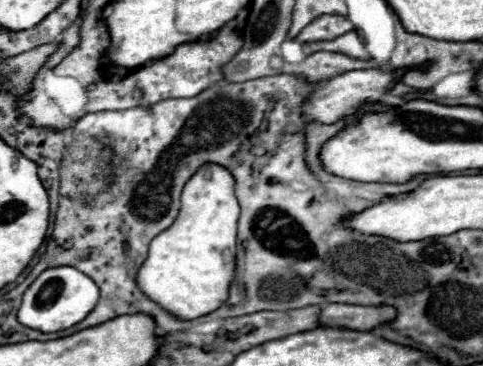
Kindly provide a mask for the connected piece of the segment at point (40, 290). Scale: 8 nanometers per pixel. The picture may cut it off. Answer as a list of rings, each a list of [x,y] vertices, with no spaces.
[[[51,267],[45,269],[23,293],[23,303],[17,313],[17,319],[25,327],[43,333],[55,333],[83,321],[93,311],[97,301],[99,301],[99,287],[85,273],[81,273],[75,267]]]

